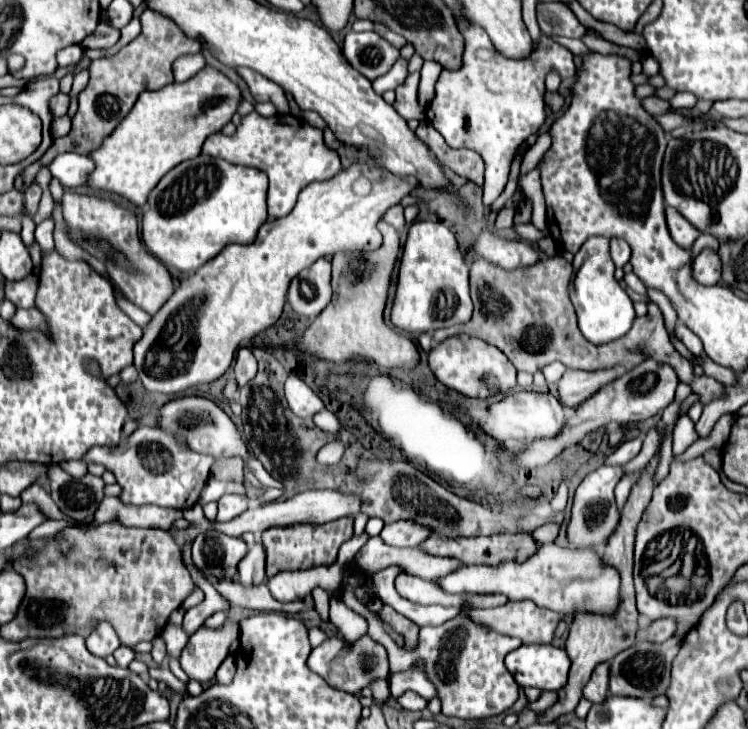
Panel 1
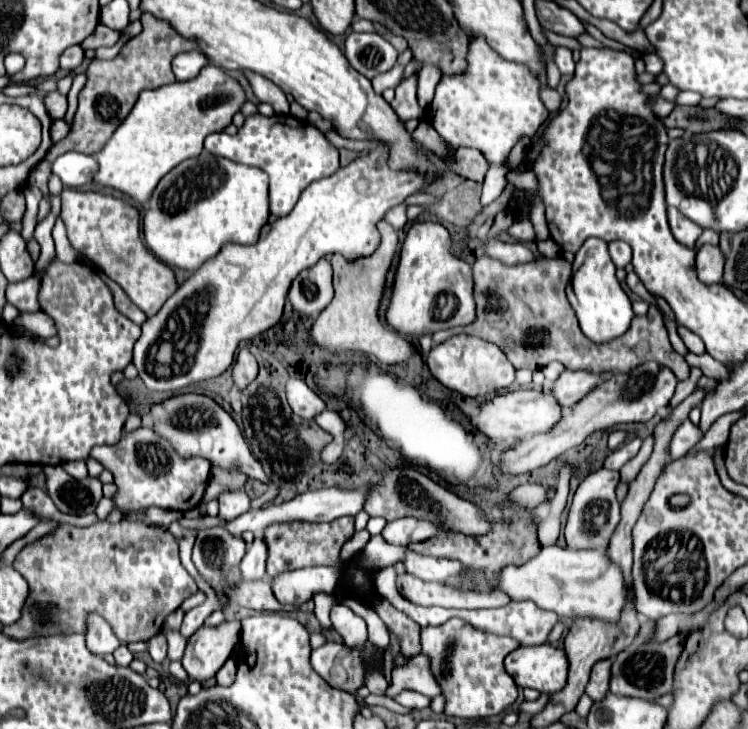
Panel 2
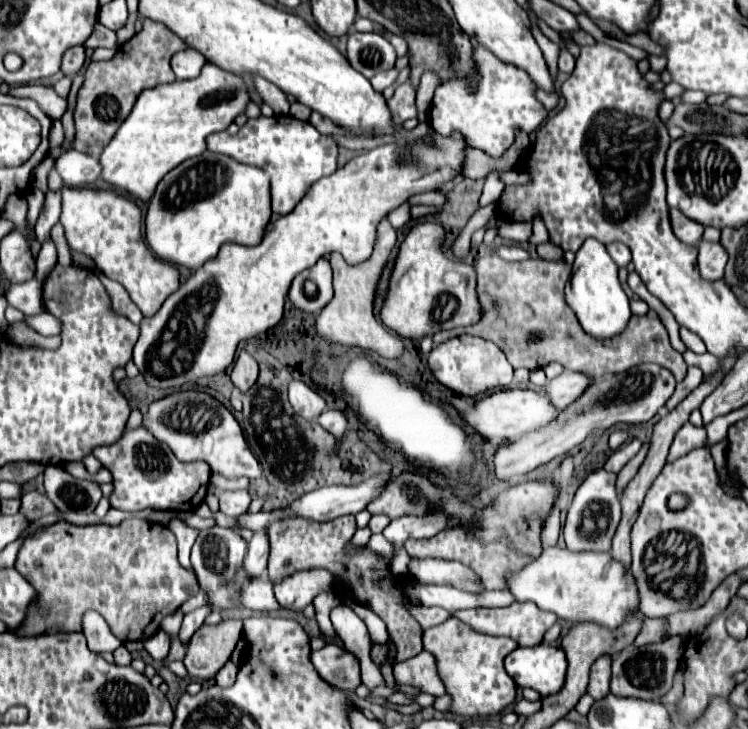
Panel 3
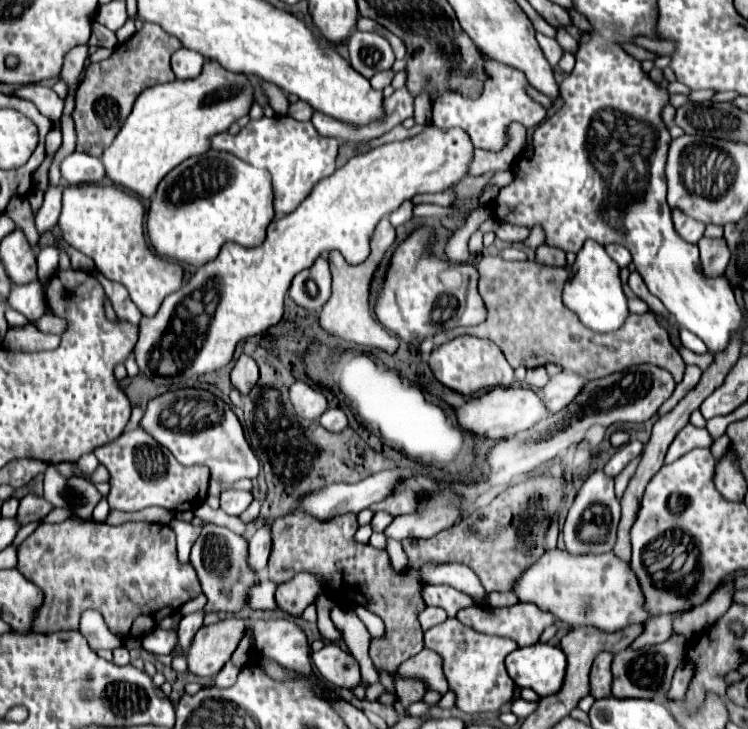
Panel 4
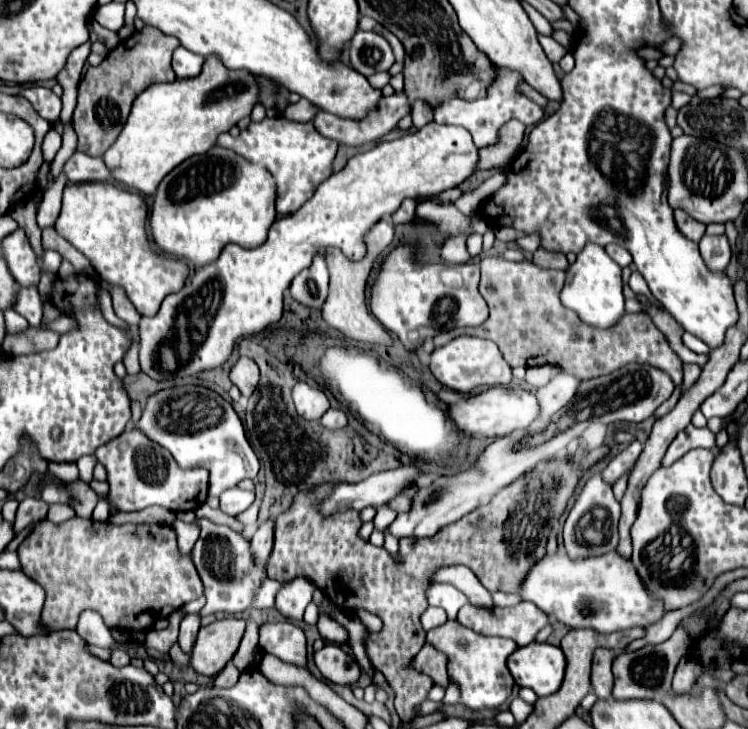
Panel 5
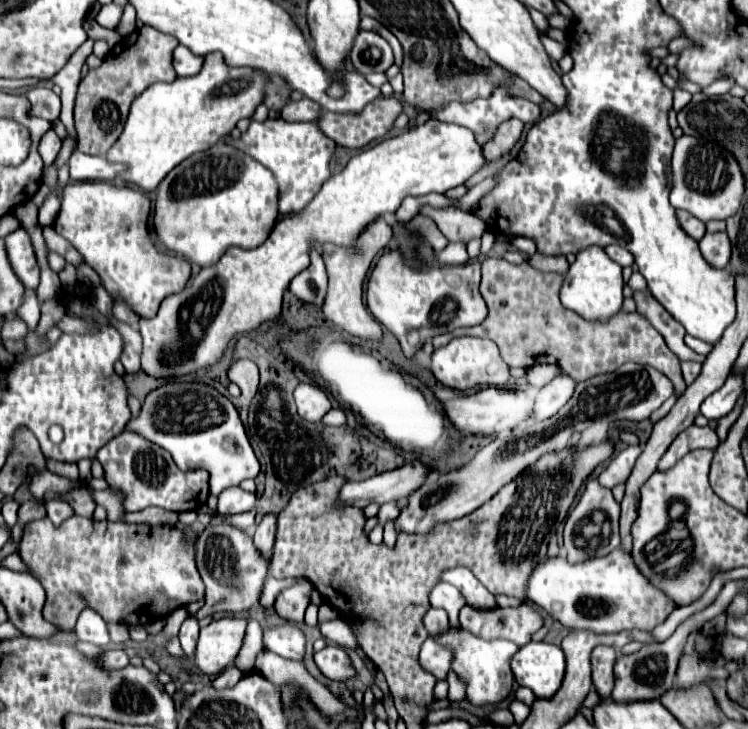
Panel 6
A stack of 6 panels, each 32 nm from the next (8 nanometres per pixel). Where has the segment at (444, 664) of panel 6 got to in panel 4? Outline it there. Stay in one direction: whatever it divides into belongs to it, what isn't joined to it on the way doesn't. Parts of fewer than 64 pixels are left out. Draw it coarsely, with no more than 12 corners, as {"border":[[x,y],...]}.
{"border":[[428,648],[400,664],[400,676],[448,692],[442,660]]}

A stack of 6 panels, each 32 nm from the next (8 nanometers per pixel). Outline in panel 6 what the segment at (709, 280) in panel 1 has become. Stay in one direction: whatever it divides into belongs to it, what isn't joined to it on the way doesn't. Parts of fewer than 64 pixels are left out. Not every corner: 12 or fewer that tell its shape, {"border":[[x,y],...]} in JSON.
{"border":[[724,232],[706,234],[700,252],[712,268],[726,268],[730,242]]}

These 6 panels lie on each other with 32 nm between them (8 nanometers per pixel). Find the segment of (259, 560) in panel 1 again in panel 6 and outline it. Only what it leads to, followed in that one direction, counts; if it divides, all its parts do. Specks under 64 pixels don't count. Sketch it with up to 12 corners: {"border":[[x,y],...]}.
{"border":[[268,514],[254,534],[256,550],[272,554],[276,516]]}

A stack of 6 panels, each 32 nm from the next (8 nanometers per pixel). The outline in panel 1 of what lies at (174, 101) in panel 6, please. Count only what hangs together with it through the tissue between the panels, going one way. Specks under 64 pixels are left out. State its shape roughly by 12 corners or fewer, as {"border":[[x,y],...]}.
{"border":[[210,66],[142,92],[90,152],[86,186],[144,206],[230,122],[238,86]]}

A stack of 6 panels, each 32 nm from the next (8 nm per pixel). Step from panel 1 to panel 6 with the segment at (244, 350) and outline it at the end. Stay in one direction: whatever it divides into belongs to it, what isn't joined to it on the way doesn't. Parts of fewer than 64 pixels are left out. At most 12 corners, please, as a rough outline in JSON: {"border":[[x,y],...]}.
{"border":[[250,360],[234,362],[230,382],[250,400],[258,390],[258,368]]}

